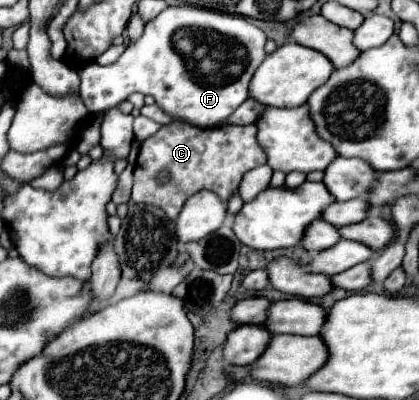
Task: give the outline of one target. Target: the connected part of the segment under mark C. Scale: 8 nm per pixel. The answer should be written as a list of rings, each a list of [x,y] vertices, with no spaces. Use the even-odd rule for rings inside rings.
[[[171,122],[161,126],[157,134],[141,142],[141,150],[135,164],[135,184],[131,201],[151,204],[161,208],[171,220],[175,220],[189,196],[199,190],[213,190],[225,202],[239,188],[243,174],[255,166],[267,162],[263,146],[257,142],[257,126],[233,126],[225,124],[219,128],[195,128],[185,122]],[[167,170],[171,174],[167,184],[157,184],[155,174]]]

